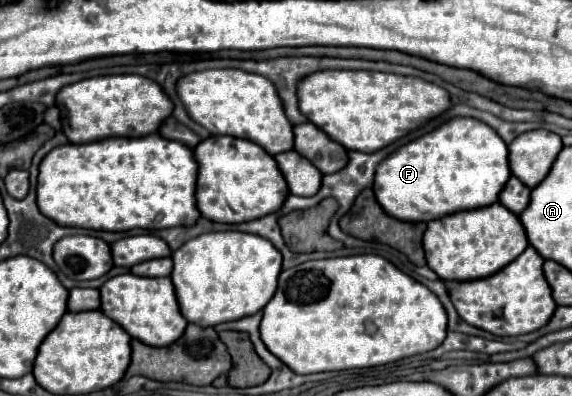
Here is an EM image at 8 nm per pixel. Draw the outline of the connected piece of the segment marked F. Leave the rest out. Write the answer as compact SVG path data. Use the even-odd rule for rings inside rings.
M453 118L389 154L377 168L373 192L383 210L403 222L431 222L455 212L485 208L499 200L499 194L511 176L507 154L507 144L491 126L475 118Z

